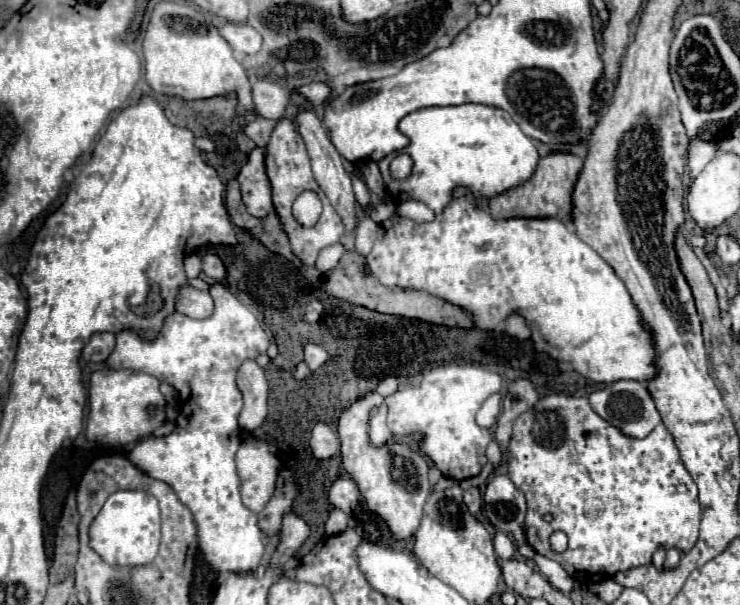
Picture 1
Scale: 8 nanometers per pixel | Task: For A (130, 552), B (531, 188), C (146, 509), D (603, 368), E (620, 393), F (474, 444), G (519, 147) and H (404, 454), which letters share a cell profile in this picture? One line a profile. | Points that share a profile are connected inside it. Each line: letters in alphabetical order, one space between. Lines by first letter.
A C
B
D
E
F
G
H

